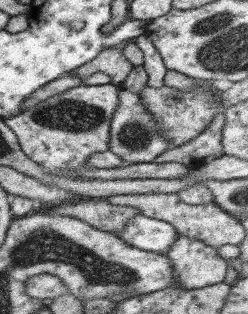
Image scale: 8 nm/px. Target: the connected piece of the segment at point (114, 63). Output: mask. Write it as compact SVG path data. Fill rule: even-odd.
M121 46L111 47L98 53L91 61L79 65L77 69L69 71L67 74L75 74L83 78L93 73L101 72L109 76L109 81L117 86L125 80L133 66L126 58L123 57Z

